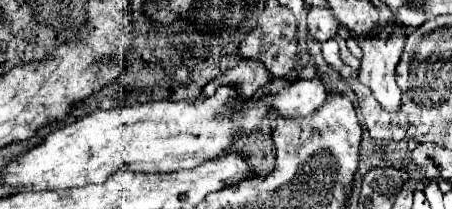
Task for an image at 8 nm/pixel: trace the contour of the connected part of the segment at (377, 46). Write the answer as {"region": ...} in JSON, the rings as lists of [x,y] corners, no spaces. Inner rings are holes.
{"region":[[[393,20],[387,22],[375,22],[373,26],[373,34],[379,34],[379,30],[391,30],[391,38],[367,38],[361,36],[359,38],[359,46],[363,50],[363,58],[361,58],[361,68],[359,68],[359,80],[371,88],[373,96],[379,100],[379,104],[387,110],[387,112],[397,112],[399,110],[399,102],[401,102],[401,90],[395,84],[395,66],[399,64],[405,40],[407,40],[407,32],[401,26],[395,26]]]}

